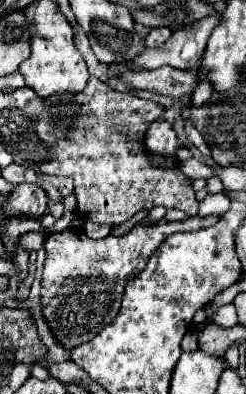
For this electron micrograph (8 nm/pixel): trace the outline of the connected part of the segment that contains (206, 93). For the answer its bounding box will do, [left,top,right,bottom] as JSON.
[192,79,213,107]

